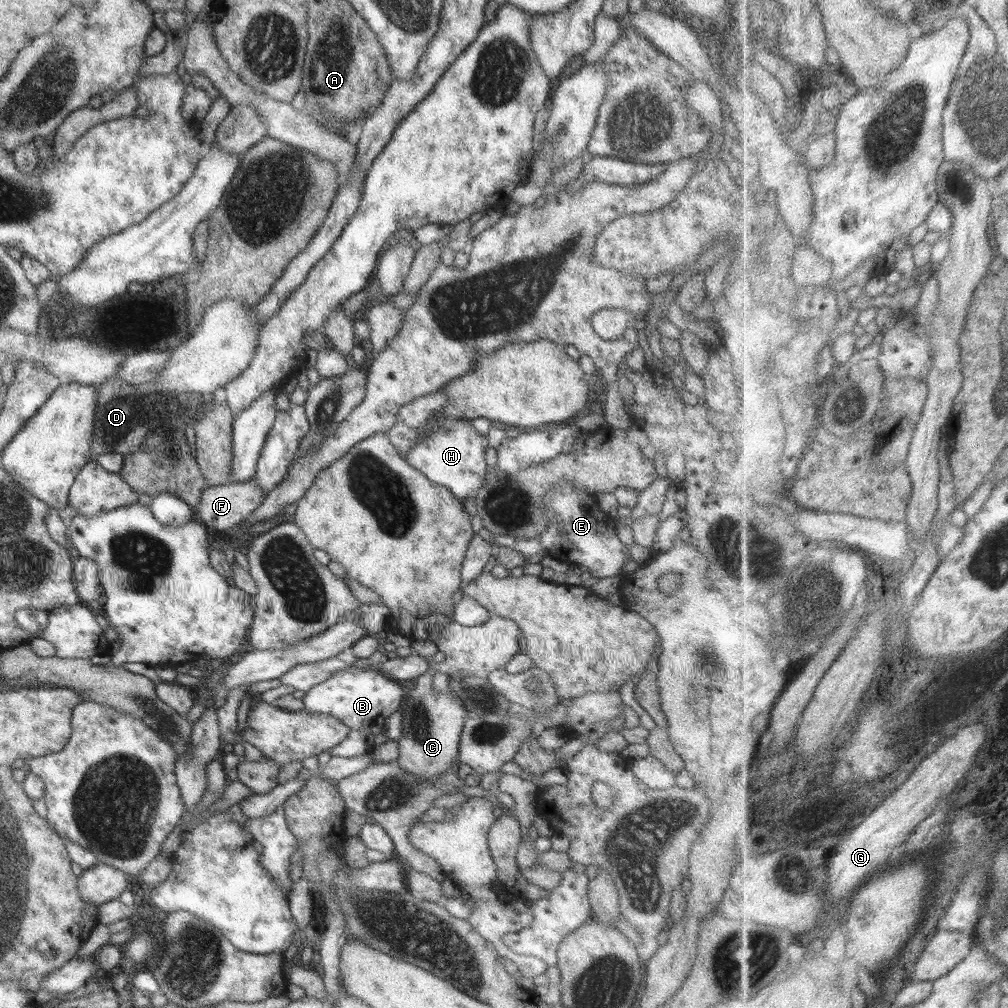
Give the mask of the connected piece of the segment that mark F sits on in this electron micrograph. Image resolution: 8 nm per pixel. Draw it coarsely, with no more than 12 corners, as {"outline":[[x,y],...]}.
{"outline":[[250,478],[207,487],[196,520],[218,531],[239,526],[265,500]]}

